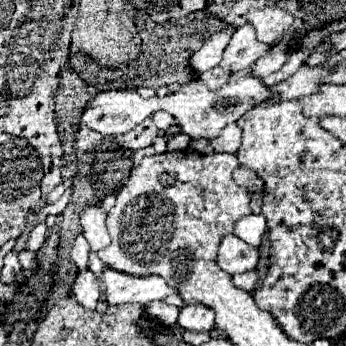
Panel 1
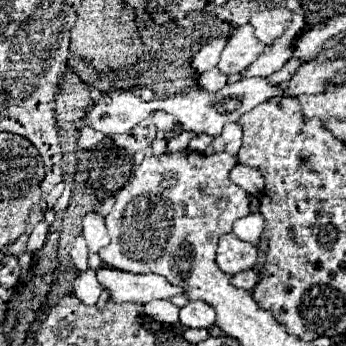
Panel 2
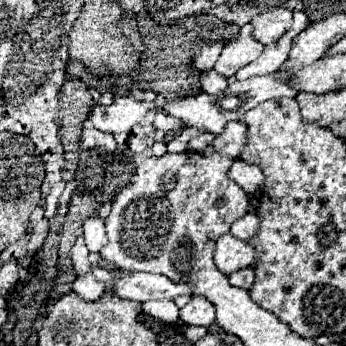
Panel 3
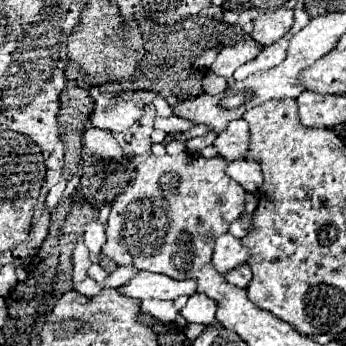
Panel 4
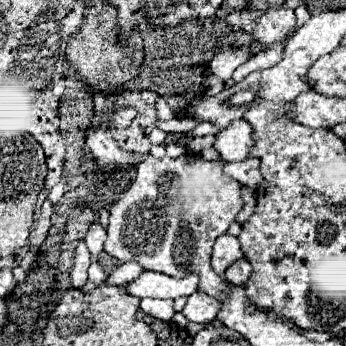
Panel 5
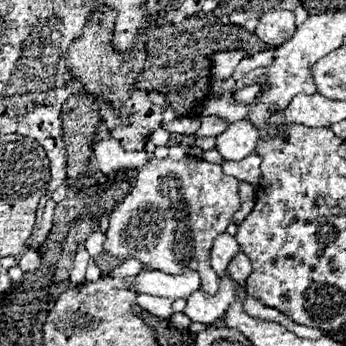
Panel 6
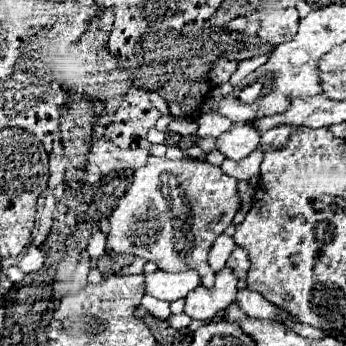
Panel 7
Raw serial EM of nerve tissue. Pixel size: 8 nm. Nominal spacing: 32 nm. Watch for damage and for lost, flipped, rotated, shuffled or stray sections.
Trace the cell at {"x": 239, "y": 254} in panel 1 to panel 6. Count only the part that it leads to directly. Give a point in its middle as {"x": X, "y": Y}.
{"x": 225, "y": 249}

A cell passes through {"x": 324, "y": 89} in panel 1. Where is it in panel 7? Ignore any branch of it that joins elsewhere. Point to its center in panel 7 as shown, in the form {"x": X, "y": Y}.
{"x": 313, "y": 112}

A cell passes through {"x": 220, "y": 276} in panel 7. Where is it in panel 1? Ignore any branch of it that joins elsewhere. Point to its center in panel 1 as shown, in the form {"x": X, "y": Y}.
{"x": 197, "y": 319}

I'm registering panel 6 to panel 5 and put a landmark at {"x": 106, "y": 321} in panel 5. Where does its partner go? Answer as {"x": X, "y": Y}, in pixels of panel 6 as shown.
{"x": 102, "y": 317}

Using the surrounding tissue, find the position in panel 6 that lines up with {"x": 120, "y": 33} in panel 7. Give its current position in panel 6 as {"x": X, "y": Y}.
{"x": 121, "y": 34}

